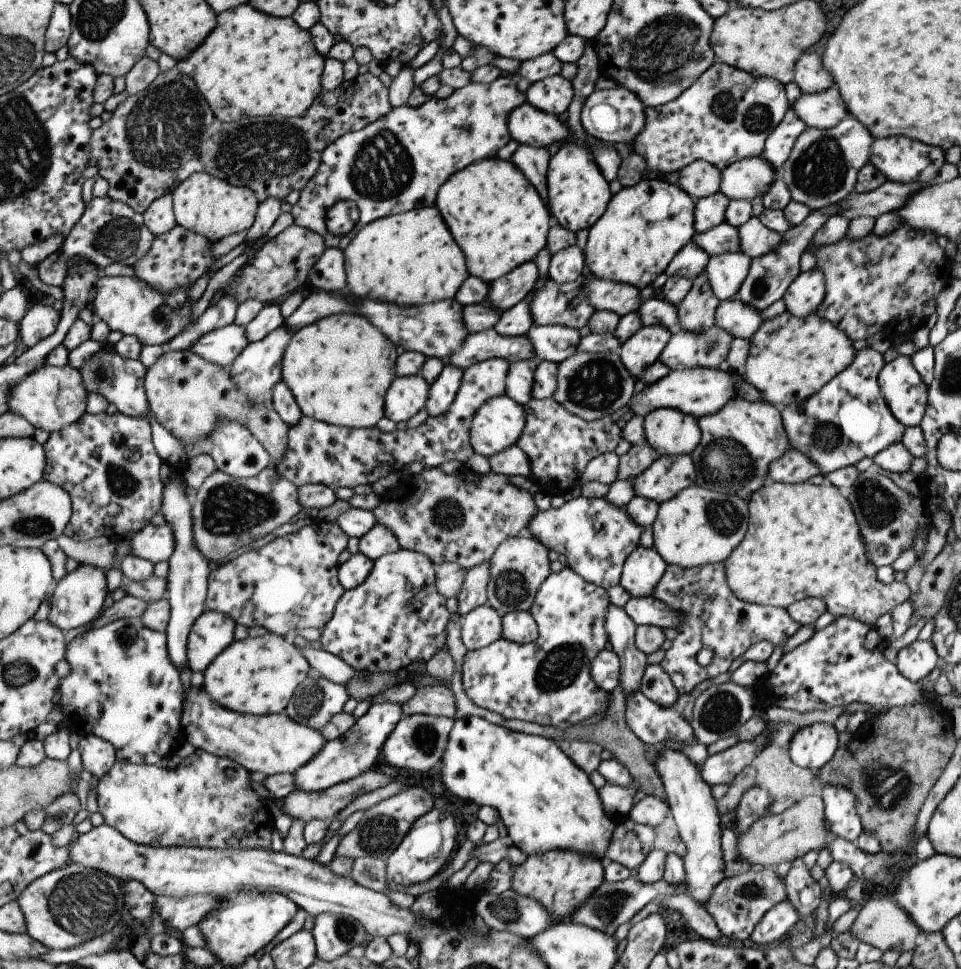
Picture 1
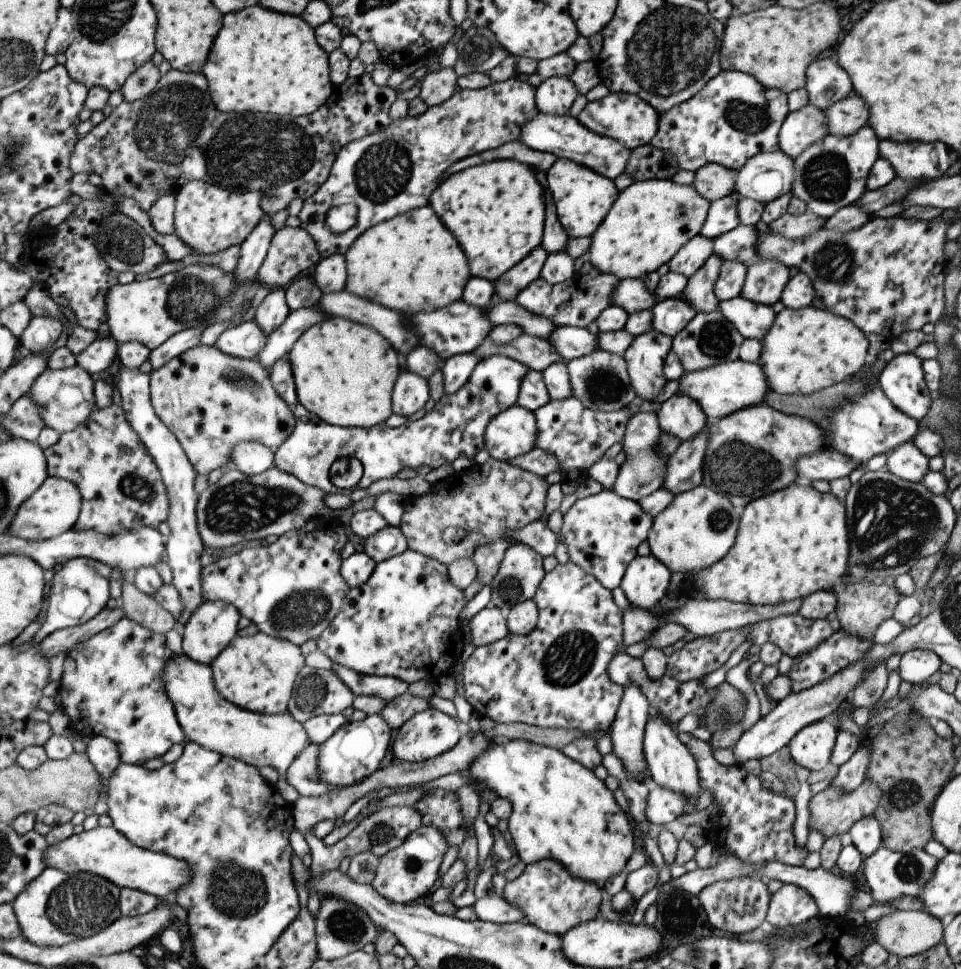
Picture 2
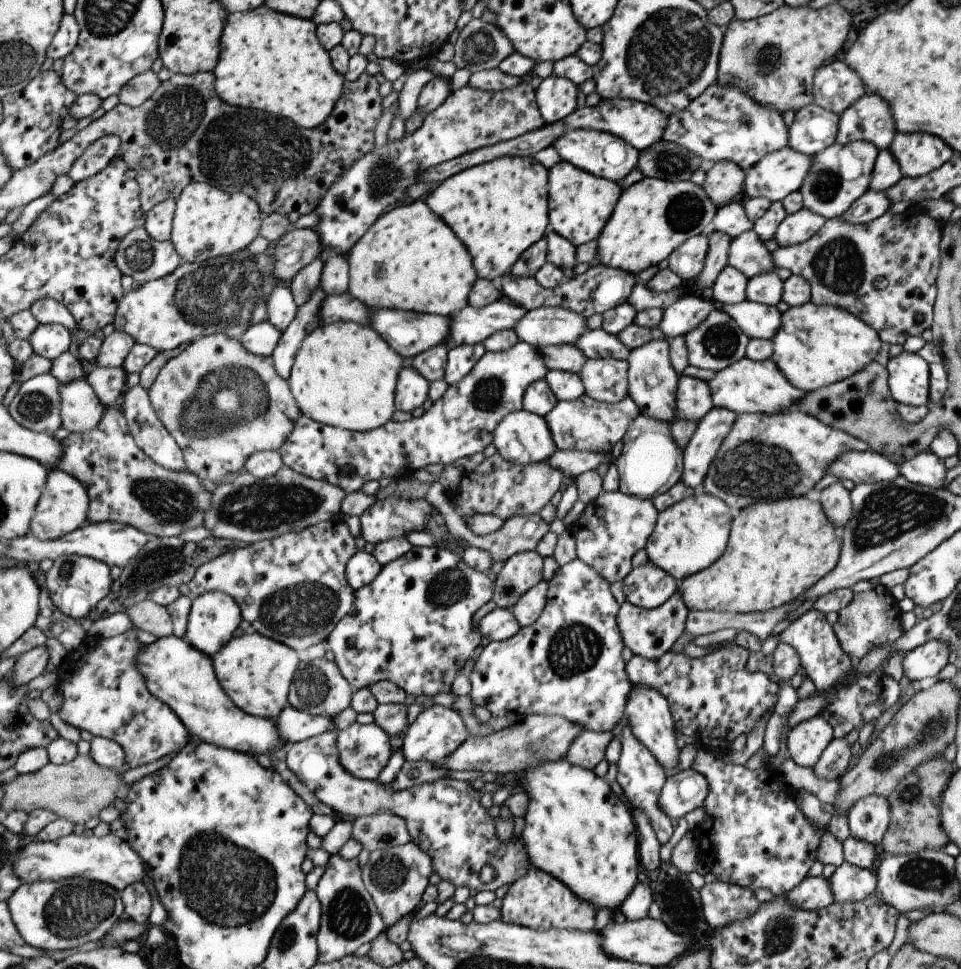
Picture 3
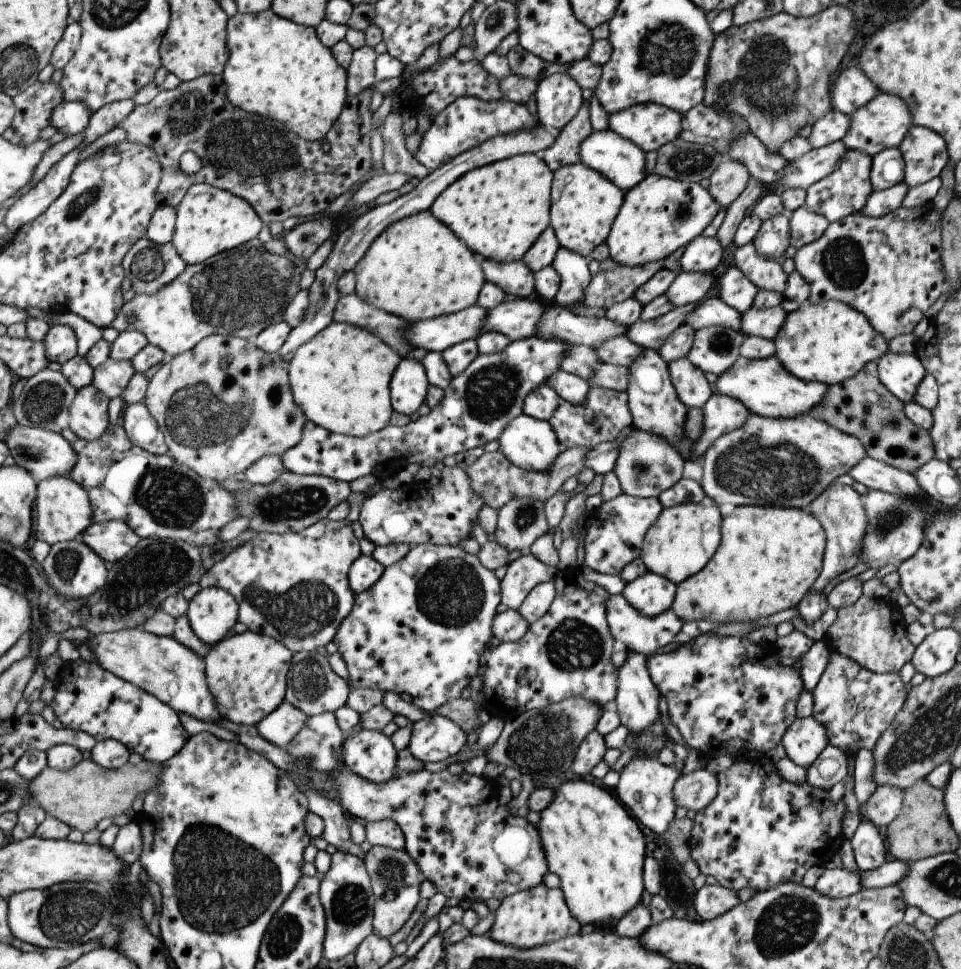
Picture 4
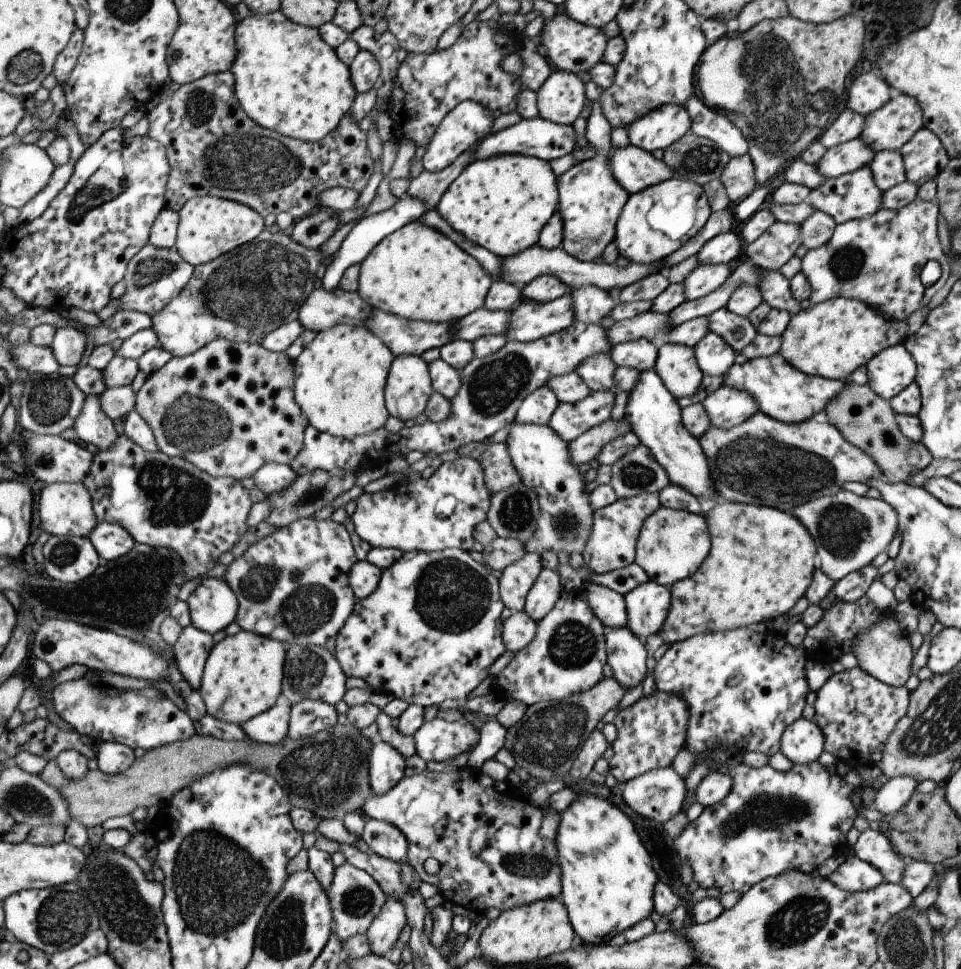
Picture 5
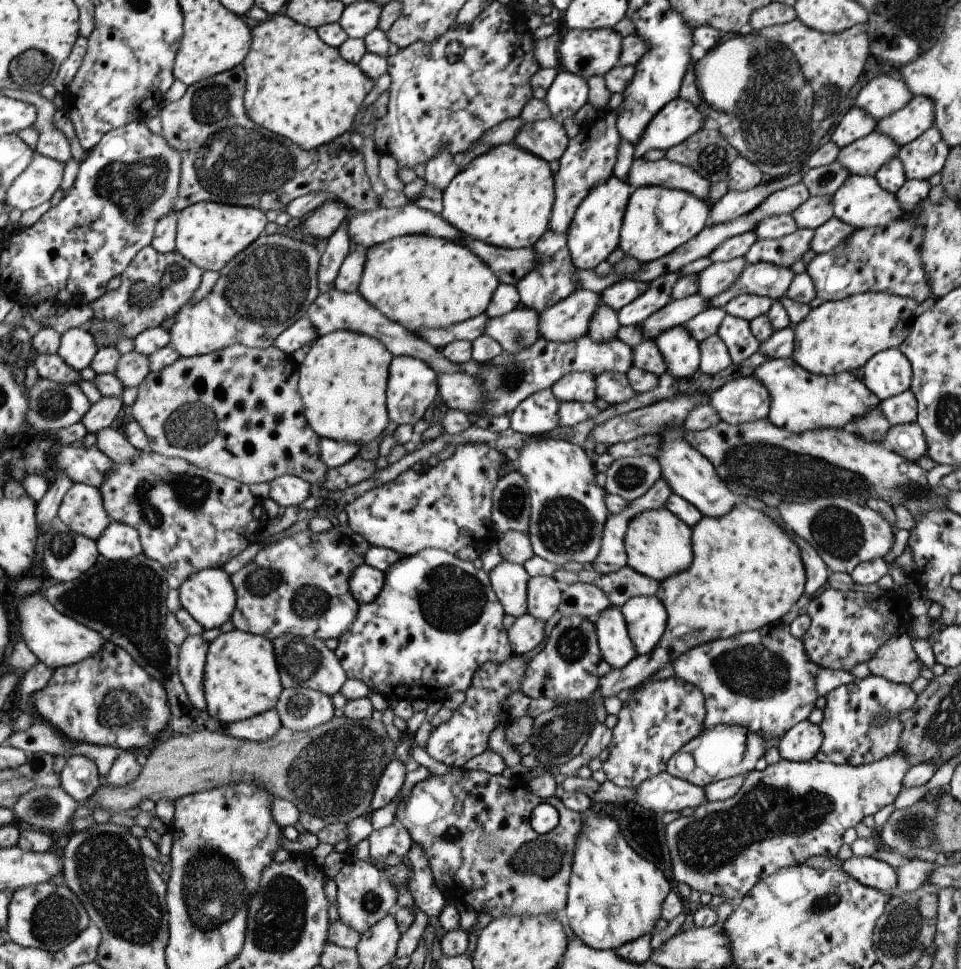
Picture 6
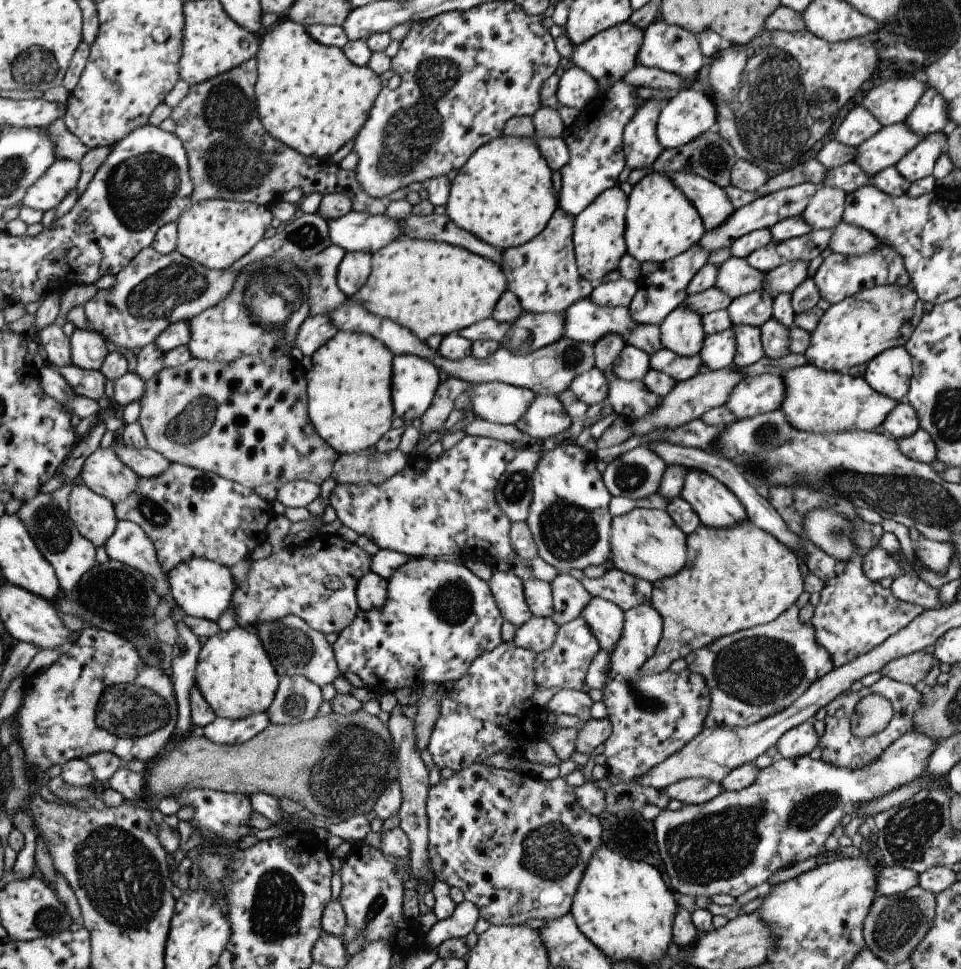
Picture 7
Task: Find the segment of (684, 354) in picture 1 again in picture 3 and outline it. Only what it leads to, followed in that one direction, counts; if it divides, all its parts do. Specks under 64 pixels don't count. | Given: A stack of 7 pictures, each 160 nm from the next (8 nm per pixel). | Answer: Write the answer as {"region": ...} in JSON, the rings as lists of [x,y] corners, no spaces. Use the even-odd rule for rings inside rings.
{"region":[[[720,309],[711,311],[708,317],[704,318],[693,330],[684,334],[687,362],[695,368],[719,372],[722,368],[744,357],[744,350],[749,339],[728,314]]]}

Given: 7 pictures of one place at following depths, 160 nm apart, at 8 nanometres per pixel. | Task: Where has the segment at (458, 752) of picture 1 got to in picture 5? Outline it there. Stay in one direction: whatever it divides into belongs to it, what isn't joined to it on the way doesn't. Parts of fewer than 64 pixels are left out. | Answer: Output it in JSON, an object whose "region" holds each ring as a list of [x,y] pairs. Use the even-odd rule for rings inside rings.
{"region":[[[577,795],[557,818],[555,862],[560,872],[559,900],[565,906],[571,928],[582,944],[608,943],[615,934],[648,918],[654,910],[653,886],[659,879],[659,872],[653,872],[653,862],[643,850],[629,818],[608,800],[593,795]]]}

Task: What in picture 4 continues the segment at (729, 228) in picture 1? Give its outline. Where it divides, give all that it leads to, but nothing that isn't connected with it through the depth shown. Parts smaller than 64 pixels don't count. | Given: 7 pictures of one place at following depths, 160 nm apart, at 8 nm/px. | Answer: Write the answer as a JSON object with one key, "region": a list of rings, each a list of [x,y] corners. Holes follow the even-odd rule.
{"region":[[[749,243],[736,248],[733,252],[733,262],[755,288],[782,296],[786,287],[786,274],[781,269],[781,261],[759,256],[756,248]]]}

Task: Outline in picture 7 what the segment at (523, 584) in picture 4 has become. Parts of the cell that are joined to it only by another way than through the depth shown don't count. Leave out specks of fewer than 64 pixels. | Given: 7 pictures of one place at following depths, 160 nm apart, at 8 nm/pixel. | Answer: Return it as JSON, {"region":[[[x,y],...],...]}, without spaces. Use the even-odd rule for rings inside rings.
{"region":[[[510,570],[495,572],[487,581],[487,586],[502,620],[518,627],[532,617],[524,599],[522,582]]]}

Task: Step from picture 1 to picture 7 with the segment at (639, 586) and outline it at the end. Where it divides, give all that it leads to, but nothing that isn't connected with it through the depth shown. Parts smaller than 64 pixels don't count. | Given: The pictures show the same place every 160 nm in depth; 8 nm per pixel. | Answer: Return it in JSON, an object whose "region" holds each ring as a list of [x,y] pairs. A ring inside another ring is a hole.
{"region":[[[635,605],[624,612],[620,639],[611,649],[610,669],[601,689],[601,701],[611,725],[609,736],[602,742],[602,754],[611,779],[617,776],[621,782],[636,782],[644,772],[676,753],[705,727],[710,698],[702,676],[686,668],[678,673],[667,669],[652,675],[641,674],[643,659],[654,652],[663,627],[659,613],[651,605]]]}

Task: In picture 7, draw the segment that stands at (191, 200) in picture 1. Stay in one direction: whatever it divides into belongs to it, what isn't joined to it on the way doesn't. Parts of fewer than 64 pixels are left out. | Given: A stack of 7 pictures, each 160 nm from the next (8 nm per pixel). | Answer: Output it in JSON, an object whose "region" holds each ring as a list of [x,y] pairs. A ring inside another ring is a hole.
{"region":[[[222,198],[203,199],[184,210],[176,220],[176,248],[181,256],[210,269],[222,269],[245,256],[262,238],[271,224],[272,214],[267,206]]]}

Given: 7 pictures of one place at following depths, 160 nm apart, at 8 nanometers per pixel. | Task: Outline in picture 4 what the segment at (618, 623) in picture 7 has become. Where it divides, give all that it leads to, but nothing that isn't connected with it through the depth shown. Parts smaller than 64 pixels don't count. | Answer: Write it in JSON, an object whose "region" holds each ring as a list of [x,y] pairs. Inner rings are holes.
{"region":[[[625,649],[626,657],[621,666],[616,669],[616,693],[612,702],[612,708],[617,713],[620,723],[631,732],[631,734],[649,728],[655,720],[659,719],[657,711],[657,697],[660,696],[658,688],[649,678],[645,661],[646,658],[635,651]]]}

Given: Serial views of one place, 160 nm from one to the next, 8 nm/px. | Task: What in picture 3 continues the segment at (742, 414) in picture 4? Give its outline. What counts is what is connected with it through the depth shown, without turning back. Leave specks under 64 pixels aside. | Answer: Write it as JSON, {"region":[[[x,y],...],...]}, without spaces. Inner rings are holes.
{"region":[[[712,406],[696,422],[694,433],[682,450],[682,471],[679,481],[685,486],[700,490],[709,464],[736,416],[731,409]]]}

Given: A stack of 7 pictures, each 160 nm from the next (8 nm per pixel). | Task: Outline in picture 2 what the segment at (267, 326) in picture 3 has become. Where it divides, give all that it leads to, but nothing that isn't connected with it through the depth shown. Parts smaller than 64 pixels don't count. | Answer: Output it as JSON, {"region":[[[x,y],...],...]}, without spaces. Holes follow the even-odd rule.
{"region":[[[253,320],[228,327],[215,340],[213,346],[219,352],[239,359],[255,359],[265,345],[266,336],[255,326]]]}

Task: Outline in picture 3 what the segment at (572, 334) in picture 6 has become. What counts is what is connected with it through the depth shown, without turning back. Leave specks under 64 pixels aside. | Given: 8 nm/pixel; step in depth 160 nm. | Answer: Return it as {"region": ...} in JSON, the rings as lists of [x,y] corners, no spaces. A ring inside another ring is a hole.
{"region":[[[502,295],[481,308],[467,305],[449,316],[450,333],[445,348],[482,343],[494,332],[513,329],[526,312],[523,306]]]}

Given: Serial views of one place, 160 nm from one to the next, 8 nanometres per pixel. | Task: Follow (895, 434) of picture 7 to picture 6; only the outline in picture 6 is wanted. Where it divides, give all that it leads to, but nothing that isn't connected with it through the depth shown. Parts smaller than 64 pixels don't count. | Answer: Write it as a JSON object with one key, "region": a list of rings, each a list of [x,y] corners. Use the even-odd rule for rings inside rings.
{"region":[[[909,390],[880,401],[878,409],[891,427],[916,422],[916,400]]]}

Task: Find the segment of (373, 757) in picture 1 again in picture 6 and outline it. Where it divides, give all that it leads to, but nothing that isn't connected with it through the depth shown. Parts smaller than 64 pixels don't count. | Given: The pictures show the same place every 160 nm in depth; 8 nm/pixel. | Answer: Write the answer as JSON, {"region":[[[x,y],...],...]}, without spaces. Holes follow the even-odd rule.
{"region":[[[395,758],[389,762],[382,775],[378,777],[378,783],[370,800],[371,811],[383,808],[383,806],[395,799],[408,770],[409,767]]]}

